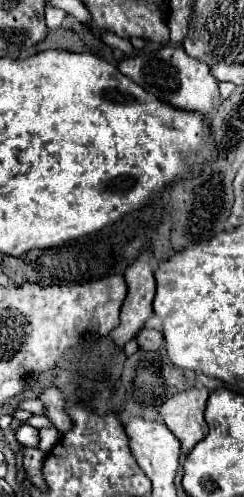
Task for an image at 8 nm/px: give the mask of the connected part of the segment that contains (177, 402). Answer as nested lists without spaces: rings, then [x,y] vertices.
[[[189,388],[173,394],[161,406],[163,422],[181,440],[183,456],[187,456],[193,446],[209,432],[209,426],[205,422],[207,396],[207,388]]]

